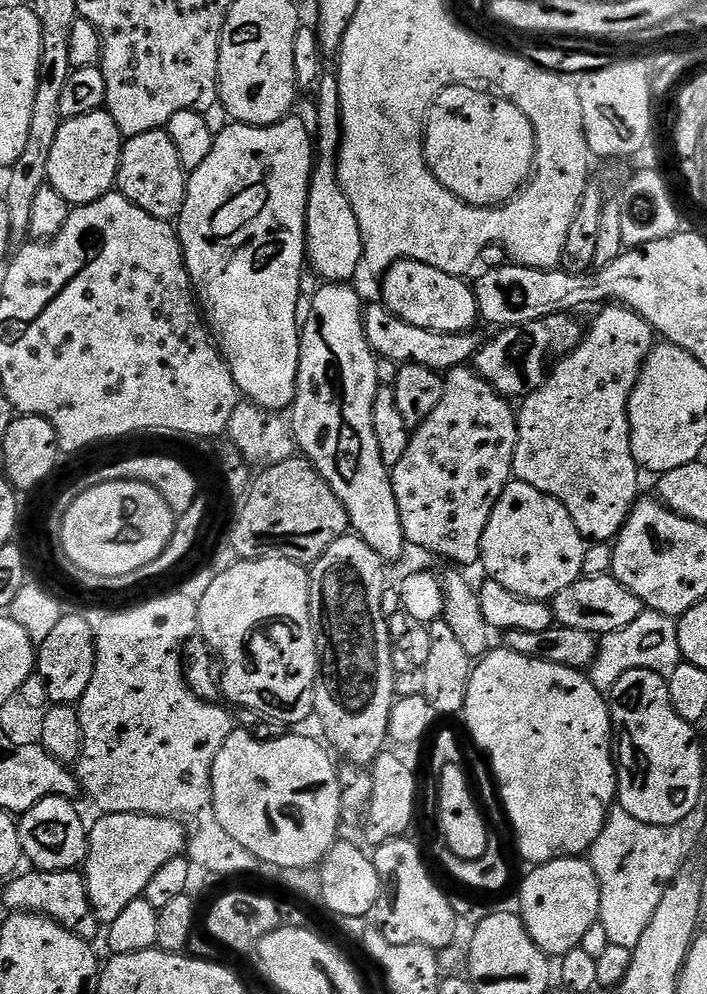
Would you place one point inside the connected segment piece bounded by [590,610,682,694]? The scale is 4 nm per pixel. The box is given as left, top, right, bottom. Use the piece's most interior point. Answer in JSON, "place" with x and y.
{"place":[651,642]}

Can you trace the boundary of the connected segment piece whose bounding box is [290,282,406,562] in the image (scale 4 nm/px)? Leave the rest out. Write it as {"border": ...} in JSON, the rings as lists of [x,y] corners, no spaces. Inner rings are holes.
{"border":[[[324,282],[319,285],[317,293],[314,294],[314,311],[311,313],[310,322],[307,323],[300,333],[300,361],[298,362],[298,378],[296,379],[296,401],[292,403],[290,409],[290,427],[295,447],[299,451],[300,448],[304,451],[301,453],[311,460],[312,466],[317,468],[322,479],[330,486],[330,490],[334,490],[334,494],[342,502],[342,506],[348,515],[351,531],[355,535],[362,537],[366,542],[366,546],[370,546],[370,550],[377,552],[381,560],[391,562],[391,560],[400,560],[403,558],[406,541],[404,539],[400,515],[398,514],[398,502],[394,498],[392,473],[382,462],[382,454],[378,450],[378,438],[374,438],[374,398],[378,394],[380,387],[382,387],[378,378],[378,370],[376,369],[377,355],[372,351],[368,335],[364,329],[365,301],[360,301],[359,294],[352,287],[353,285],[348,282]]]}

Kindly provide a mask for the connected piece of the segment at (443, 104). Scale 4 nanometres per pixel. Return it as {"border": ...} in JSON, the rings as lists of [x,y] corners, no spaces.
{"border":[[[467,77],[444,84],[433,98],[438,100],[438,106],[432,118],[426,112],[421,117],[424,126],[421,153],[432,180],[439,182],[449,196],[464,201],[465,207],[473,211],[501,208],[519,192],[529,192],[536,184],[536,167],[540,158],[538,133],[534,131],[531,118],[512,101],[505,88],[487,78]]]}

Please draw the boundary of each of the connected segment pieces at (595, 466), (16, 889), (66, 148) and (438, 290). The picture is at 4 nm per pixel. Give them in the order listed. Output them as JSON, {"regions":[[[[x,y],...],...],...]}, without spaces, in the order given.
{"regions":[[[[612,302],[597,312],[600,313],[593,320],[592,328],[590,324],[585,331],[580,345],[569,356],[561,356],[555,361],[554,371],[542,387],[523,397],[521,404],[524,405],[518,408],[518,442],[512,474],[515,479],[558,501],[570,514],[585,541],[612,542],[620,535],[641,495],[642,469],[630,446],[628,403],[642,366],[652,353],[654,333],[639,313],[623,304]]],[[[24,870],[15,878],[7,881],[8,889],[4,892],[4,904],[9,913],[39,912],[58,922],[66,930],[70,930],[78,938],[92,942],[95,936],[102,932],[102,925],[96,917],[94,906],[88,897],[86,882],[79,871],[42,872],[39,870]]],[[[106,110],[82,114],[78,118],[64,121],[58,130],[58,138],[54,138],[54,147],[50,150],[48,159],[48,183],[62,198],[66,198],[69,206],[89,204],[102,198],[107,192],[116,188],[116,175],[120,169],[120,155],[124,149],[125,137],[121,136],[114,118]]],[[[417,260],[394,262],[394,266],[390,266],[384,273],[382,283],[384,283],[384,297],[382,297],[384,307],[391,310],[398,318],[402,318],[402,322],[410,322],[410,326],[418,326],[442,334],[454,334],[473,331],[477,327],[476,320],[478,324],[481,319],[480,306],[476,301],[473,285],[467,279],[451,276],[434,266],[426,266],[426,262]]]]}

